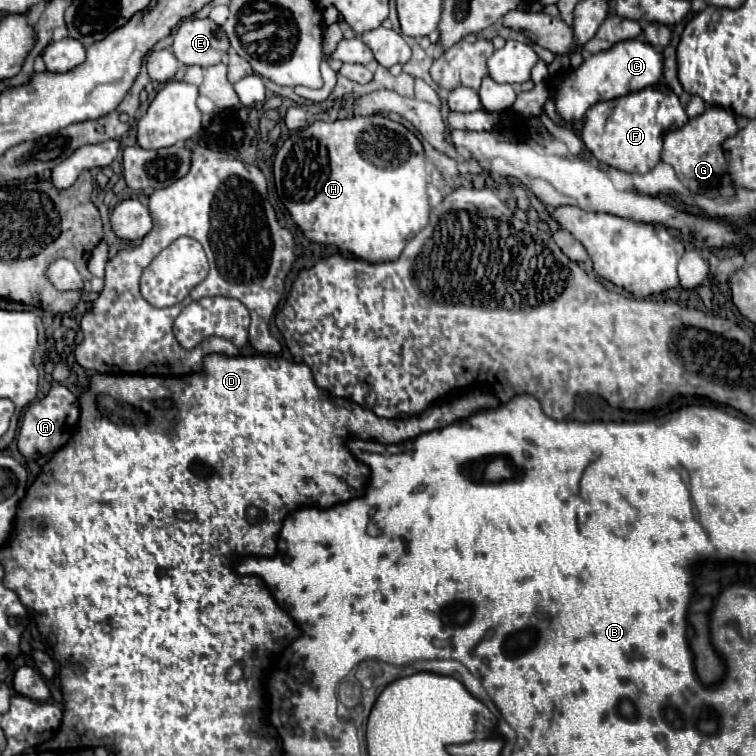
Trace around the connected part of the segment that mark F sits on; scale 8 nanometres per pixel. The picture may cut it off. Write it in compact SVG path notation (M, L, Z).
M646 87L642 91L634 91L630 95L622 95L618 99L602 101L590 107L584 119L582 141L600 163L622 171L648 173L660 161L664 133L682 127L686 121L688 115L670 89Z

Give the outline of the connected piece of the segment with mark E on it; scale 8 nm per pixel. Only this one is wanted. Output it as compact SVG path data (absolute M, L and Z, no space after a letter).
M184 19L174 37L174 55L186 65L216 65L230 49L226 33L222 35L210 19Z

